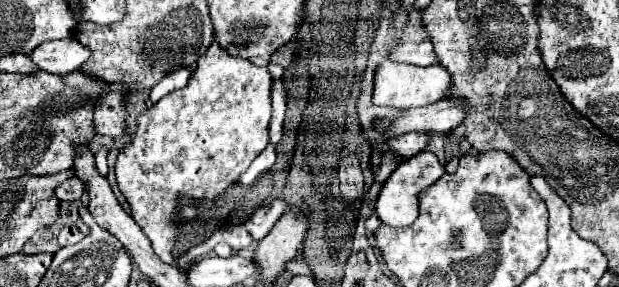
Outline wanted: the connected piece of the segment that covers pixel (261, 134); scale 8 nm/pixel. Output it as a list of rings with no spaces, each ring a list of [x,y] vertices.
[[[215,39],[209,49],[197,59],[197,67],[189,79],[189,85],[185,89],[165,95],[161,101],[157,101],[153,107],[145,109],[137,117],[135,139],[117,157],[115,175],[121,193],[131,205],[131,217],[149,237],[153,251],[163,263],[173,267],[177,265],[175,257],[169,257],[175,243],[173,215],[187,201],[207,201],[209,205],[215,205],[223,191],[229,185],[237,183],[237,179],[241,177],[241,173],[245,173],[251,161],[269,145],[267,125],[271,115],[271,83],[273,77],[267,67],[257,67],[249,59],[225,53],[225,49],[221,49]]]

